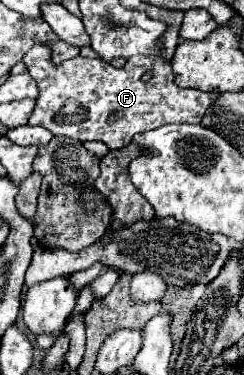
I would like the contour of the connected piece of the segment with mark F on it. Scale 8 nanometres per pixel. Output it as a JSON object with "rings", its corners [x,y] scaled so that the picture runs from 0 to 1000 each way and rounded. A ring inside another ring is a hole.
{"rings":[[[143,117],[143,128],[102,144],[94,165],[160,235],[160,261],[119,320],[127,336],[176,336],[217,363],[266,363],[324,379],[406,373],[455,400],[488,400],[529,384],[545,357],[627,347],[668,331],[816,331],[873,272],[873,256],[848,245],[725,229],[701,171],[668,155],[545,149],[504,181],[463,181],[455,171],[414,165],[414,155],[365,160],[316,149],[217,176],[209,133],[184,117]],[[594,187],[627,187],[627,208],[611,219],[578,213]]]}

